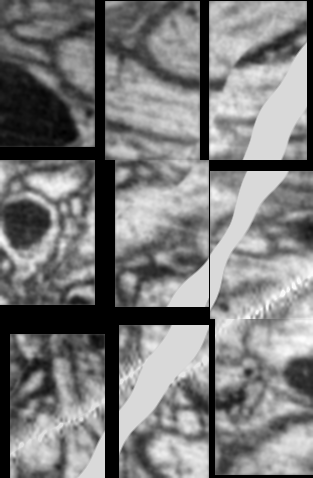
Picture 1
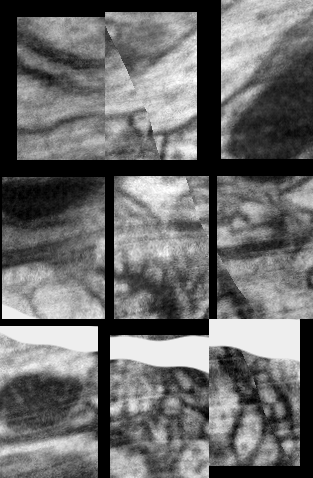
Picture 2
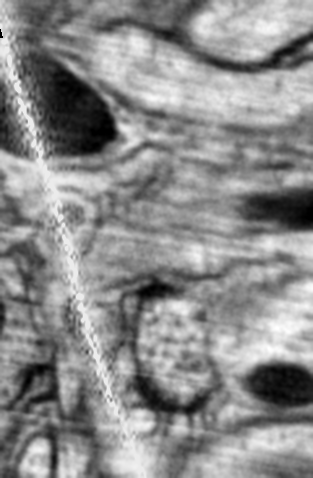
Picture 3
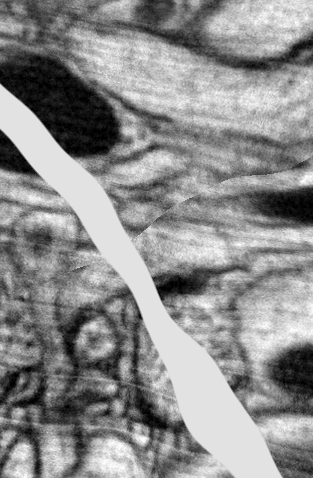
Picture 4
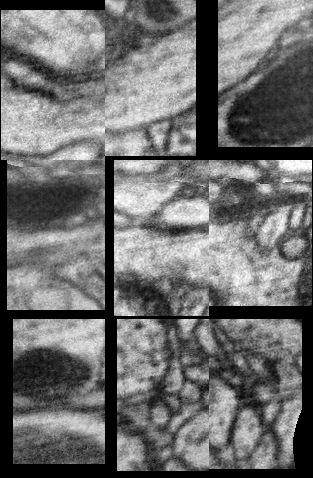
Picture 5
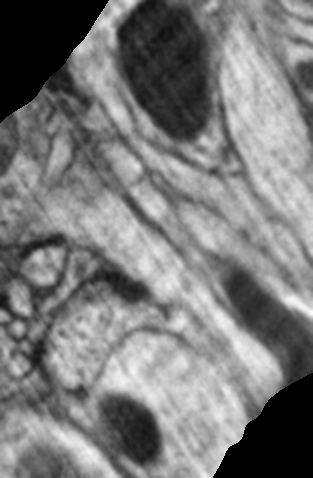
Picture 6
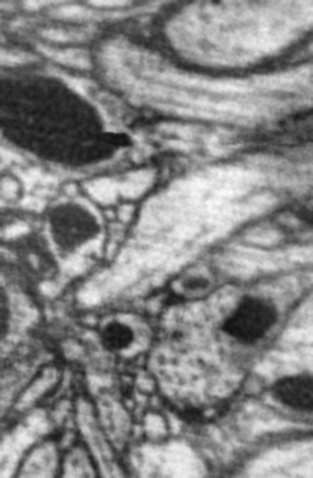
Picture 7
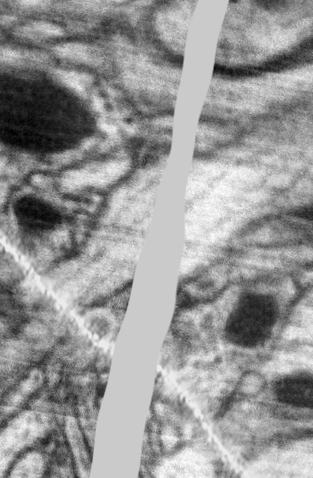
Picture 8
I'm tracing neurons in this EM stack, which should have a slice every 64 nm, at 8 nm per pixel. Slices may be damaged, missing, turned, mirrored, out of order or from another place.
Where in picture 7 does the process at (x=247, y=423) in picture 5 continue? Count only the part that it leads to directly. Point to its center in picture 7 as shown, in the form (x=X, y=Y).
(x=42, y=466)

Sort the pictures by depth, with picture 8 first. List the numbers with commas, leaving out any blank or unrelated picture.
8, 7, 1, 3, 4, 6, 5, 2

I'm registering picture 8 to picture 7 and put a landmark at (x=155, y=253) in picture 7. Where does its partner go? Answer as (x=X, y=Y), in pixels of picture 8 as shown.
(x=126, y=245)

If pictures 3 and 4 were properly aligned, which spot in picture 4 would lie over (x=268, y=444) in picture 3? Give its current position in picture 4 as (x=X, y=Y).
(x=291, y=438)

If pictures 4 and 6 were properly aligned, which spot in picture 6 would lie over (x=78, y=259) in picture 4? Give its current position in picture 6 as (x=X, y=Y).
(x=113, y=202)

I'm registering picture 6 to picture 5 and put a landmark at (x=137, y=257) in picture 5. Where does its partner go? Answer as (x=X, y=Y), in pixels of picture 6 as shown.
(x=150, y=265)

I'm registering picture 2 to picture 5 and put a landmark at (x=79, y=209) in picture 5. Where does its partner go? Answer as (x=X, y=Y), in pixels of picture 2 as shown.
(x=84, y=200)

